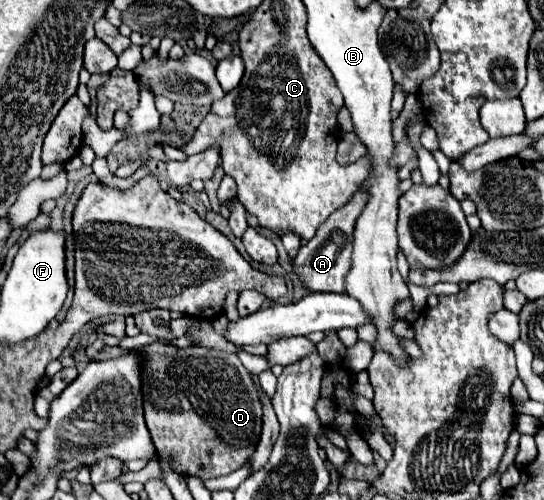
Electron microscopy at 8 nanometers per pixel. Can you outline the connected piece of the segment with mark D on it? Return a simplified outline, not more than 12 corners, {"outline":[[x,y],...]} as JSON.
{"outline":[[144,347],[144,417],[184,477],[240,469],[262,405],[234,353]]}

